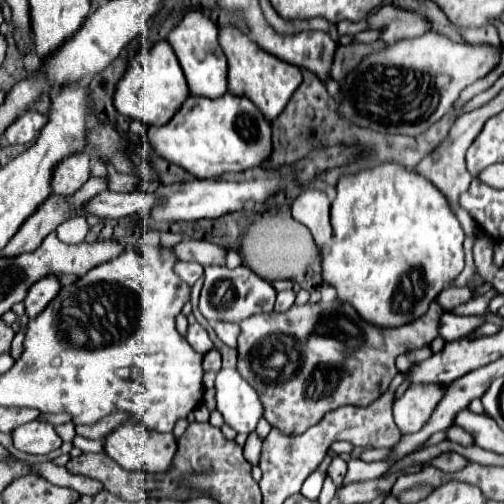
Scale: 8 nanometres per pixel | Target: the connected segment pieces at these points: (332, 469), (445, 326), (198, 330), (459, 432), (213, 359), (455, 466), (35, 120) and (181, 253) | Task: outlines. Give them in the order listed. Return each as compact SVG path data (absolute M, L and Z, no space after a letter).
M335 457L335 459L331 461L327 473L329 473L329 477L333 479L335 485L341 485L341 483L343 483L343 477L345 477L345 473L347 473L347 463L345 463L341 457Z
M445 311L441 315L439 337L443 337L445 341L463 339L463 337L467 337L467 333L471 333L473 329L477 329L483 323L485 323L483 317L457 317L457 315Z
M199 323L189 325L189 329L187 329L187 341L189 341L189 345L191 345L195 351L199 351L199 353L207 353L207 351L213 347L213 341L209 339L207 331L205 331Z
M457 425L447 427L445 433L447 433L447 439L449 439L449 441L455 441L455 443L465 445L465 447L467 447L467 445L473 445L473 437L471 437L465 429L461 429L461 427L457 427Z
M211 349L203 357L203 371L219 371L221 369L221 353L217 349Z
M441 453L439 457L435 457L435 459L431 461L431 465L443 467L445 473L457 473L457 471L465 469L467 463L469 463L469 461L467 461L463 455L459 455L459 453Z
M25 111L9 129L5 131L5 137L9 143L29 143L35 141L41 133L41 129L47 123L47 115L39 111Z
M181 241L177 245L173 245L171 249L175 253L175 257L179 257L179 261L195 261L201 265L213 265L213 263L225 263L225 249L215 245L215 243L207 243L207 241Z

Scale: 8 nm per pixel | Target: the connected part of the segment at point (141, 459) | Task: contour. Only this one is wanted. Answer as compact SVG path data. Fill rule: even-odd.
M123 423L105 439L105 453L129 471L167 473L173 467L173 457L177 453L177 439L173 437L173 433L155 433L149 431L145 425Z

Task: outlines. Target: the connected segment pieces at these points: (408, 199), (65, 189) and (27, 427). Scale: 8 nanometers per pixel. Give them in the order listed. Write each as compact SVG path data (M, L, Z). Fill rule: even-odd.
M393 161L361 169L353 175L341 175L337 183L337 197L331 205L331 225L333 243L323 255L323 259L329 257L331 265L323 265L323 281L337 289L337 297L341 301L353 305L361 317L375 321L375 325L405 325L407 321L421 317L437 293L451 283L465 265L465 233L457 217L451 213L443 193L439 193L439 189L435 189L435 185L421 177L415 169Z
M79 151L65 157L51 175L51 189L57 195L71 195L75 193L87 179L89 179L89 153Z
M35 419L13 431L13 443L23 453L47 455L47 453L59 449L63 441L57 435L53 425L49 425L41 419Z

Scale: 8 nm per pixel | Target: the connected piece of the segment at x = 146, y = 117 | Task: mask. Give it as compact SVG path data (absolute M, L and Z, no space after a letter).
M157 41L153 47L143 47L139 55L131 59L129 69L115 91L115 109L125 117L159 127L167 125L175 117L189 95L189 85L171 45L167 41Z

